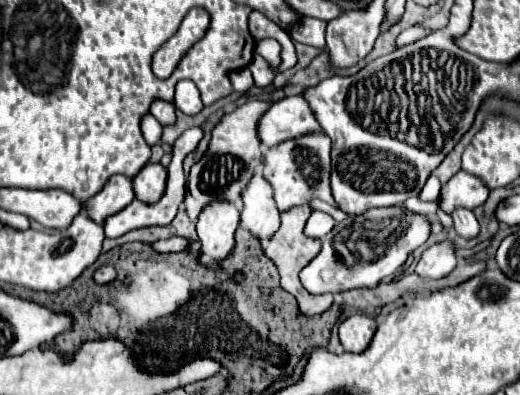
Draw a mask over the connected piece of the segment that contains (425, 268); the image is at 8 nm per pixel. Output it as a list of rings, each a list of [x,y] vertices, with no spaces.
[[[441,242],[437,246],[431,246],[423,252],[419,264],[415,266],[415,274],[421,278],[443,278],[457,266],[457,258],[453,254],[453,244]]]

